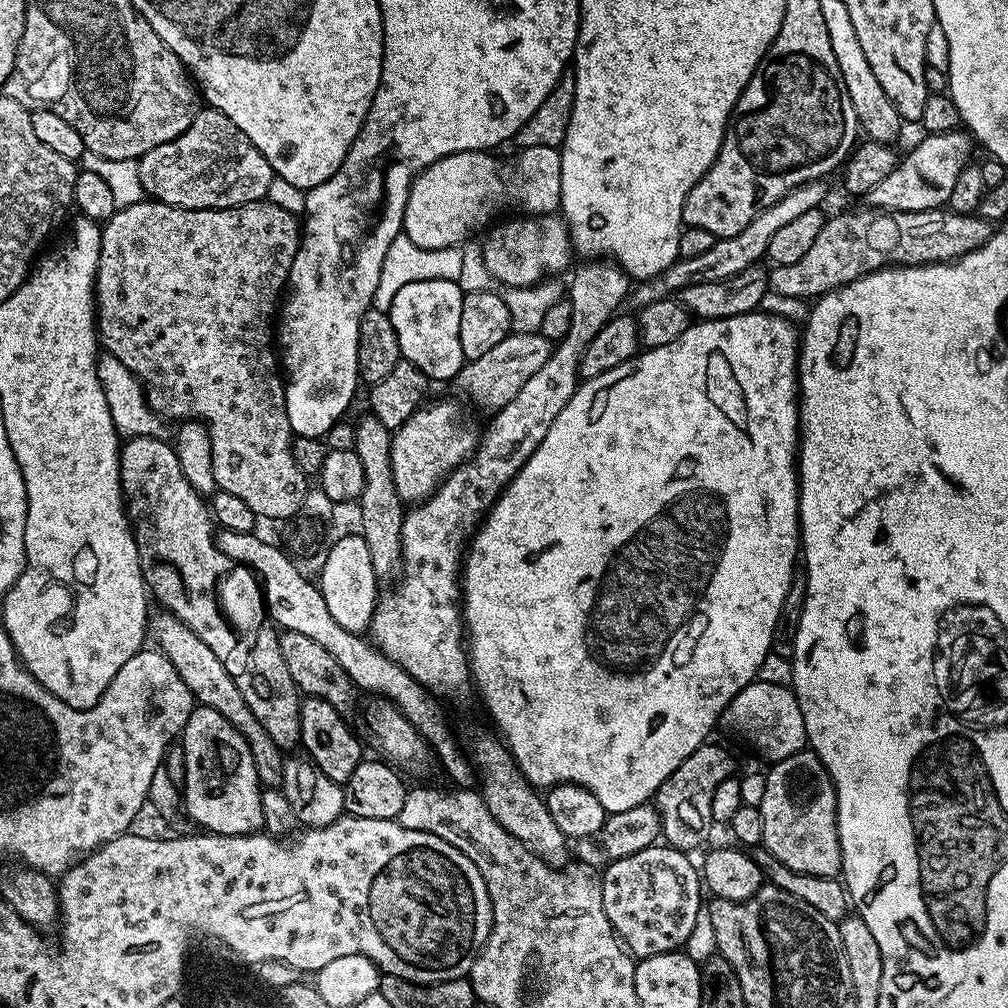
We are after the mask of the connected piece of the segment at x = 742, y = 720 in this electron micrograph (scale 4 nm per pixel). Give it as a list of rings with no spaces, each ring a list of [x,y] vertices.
[[[753,680],[726,706],[722,717],[722,724],[723,727],[728,727],[734,735],[741,736],[758,755],[765,756],[768,762],[790,758],[790,754],[798,754],[805,751],[806,748],[808,735],[806,734],[806,726],[802,722],[802,710],[798,706],[796,693],[786,684]]]

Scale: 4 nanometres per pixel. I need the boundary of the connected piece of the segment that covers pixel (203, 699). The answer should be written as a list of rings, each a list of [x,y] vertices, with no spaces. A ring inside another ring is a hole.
[[[160,610],[157,613],[157,616],[155,613],[150,620],[150,636],[151,639],[152,636],[156,639],[155,647],[173,663],[182,681],[186,682],[186,686],[192,691],[197,705],[218,710],[222,718],[229,720],[244,735],[250,746],[250,754],[254,758],[254,766],[258,770],[261,785],[265,789],[279,789],[284,782],[282,765],[286,759],[285,753],[274,742],[274,738],[270,738],[270,734],[262,730],[262,722],[258,722],[258,718],[254,718],[254,710],[246,706],[246,698],[242,698],[242,690],[234,686],[234,678],[230,678],[230,674],[226,674],[226,666],[218,662],[218,654],[214,654],[214,650],[210,650],[210,646],[206,646],[206,642],[202,642],[202,638],[198,638],[194,630],[190,630],[190,626],[183,624],[171,612]]]

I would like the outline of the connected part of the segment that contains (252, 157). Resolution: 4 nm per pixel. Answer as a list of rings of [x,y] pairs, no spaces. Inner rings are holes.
[[[211,106],[205,109],[197,111],[181,136],[140,157],[136,169],[145,193],[179,208],[233,208],[265,199],[274,178],[270,162],[226,114]]]

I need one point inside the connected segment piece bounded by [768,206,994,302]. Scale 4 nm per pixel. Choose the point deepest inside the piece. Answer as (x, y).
(852, 244)

